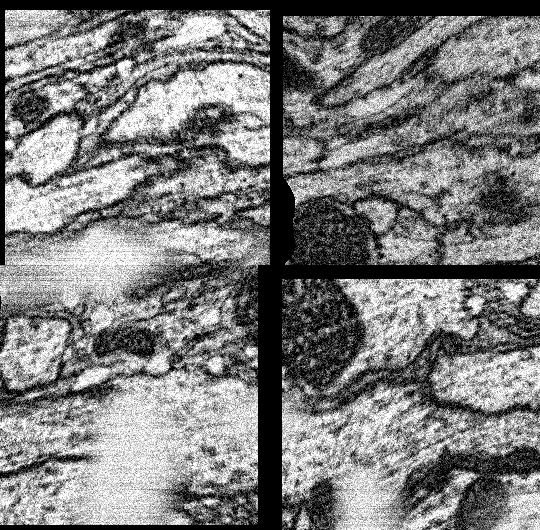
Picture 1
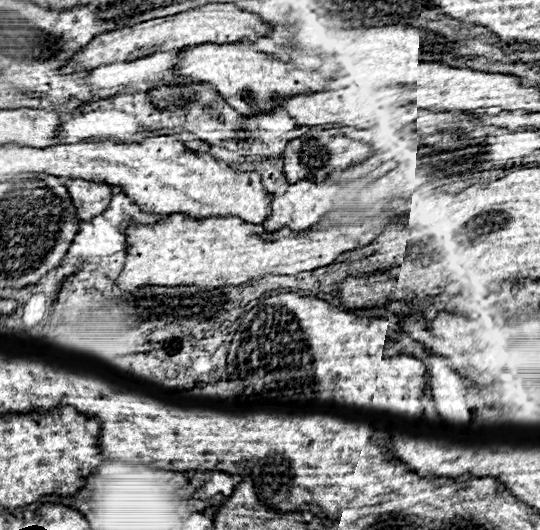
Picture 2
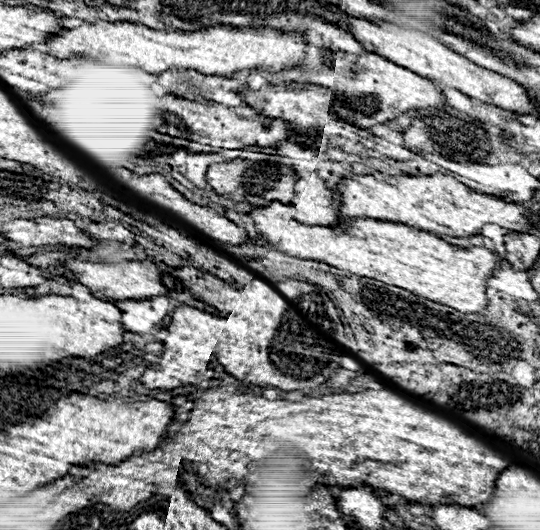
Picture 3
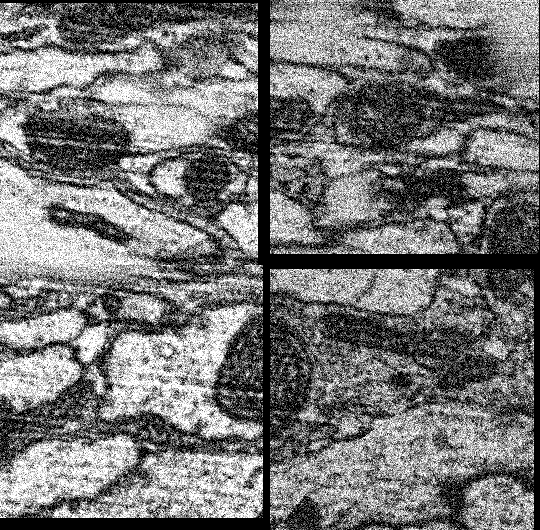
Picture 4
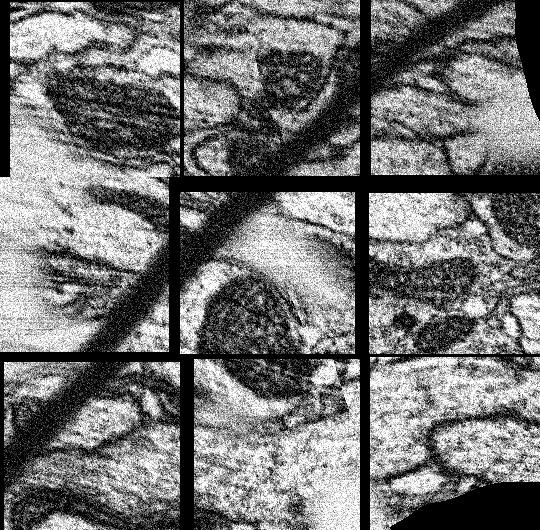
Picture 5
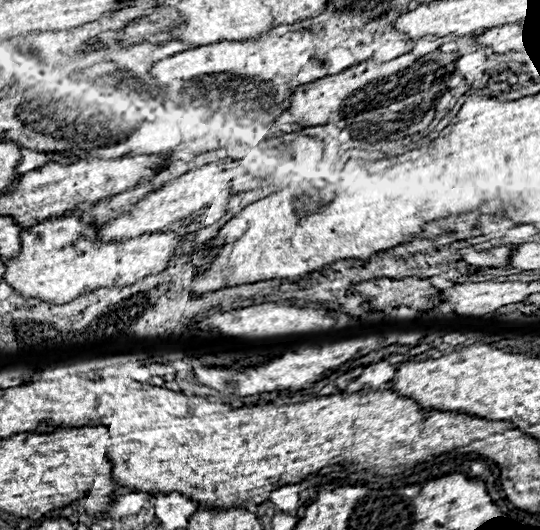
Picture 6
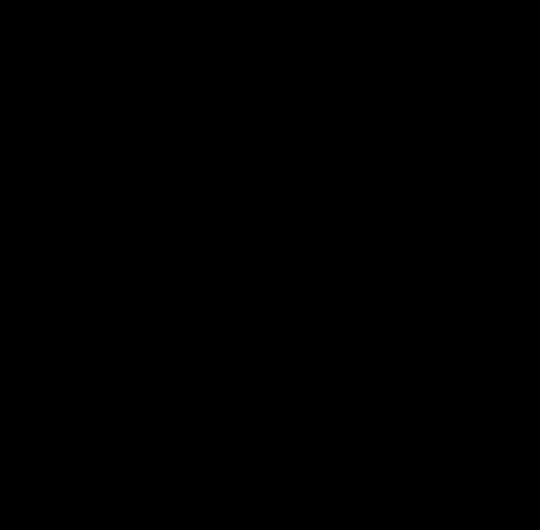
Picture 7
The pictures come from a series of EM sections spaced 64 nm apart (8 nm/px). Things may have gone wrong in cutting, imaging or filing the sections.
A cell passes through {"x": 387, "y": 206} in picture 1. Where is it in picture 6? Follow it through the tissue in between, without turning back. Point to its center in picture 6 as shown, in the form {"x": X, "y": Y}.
{"x": 0, "y": 234}

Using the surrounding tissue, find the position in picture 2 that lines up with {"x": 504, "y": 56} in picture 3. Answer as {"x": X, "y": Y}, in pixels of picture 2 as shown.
{"x": 147, "y": 3}

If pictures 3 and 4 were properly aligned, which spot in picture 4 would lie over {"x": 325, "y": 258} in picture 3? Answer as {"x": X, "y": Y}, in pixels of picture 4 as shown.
{"x": 287, "y": 292}

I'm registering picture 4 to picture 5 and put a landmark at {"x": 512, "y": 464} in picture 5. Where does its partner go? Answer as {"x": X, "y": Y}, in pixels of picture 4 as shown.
{"x": 506, "y": 527}

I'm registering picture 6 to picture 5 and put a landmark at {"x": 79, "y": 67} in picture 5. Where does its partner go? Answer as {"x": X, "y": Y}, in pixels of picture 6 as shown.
{"x": 411, "y": 56}

